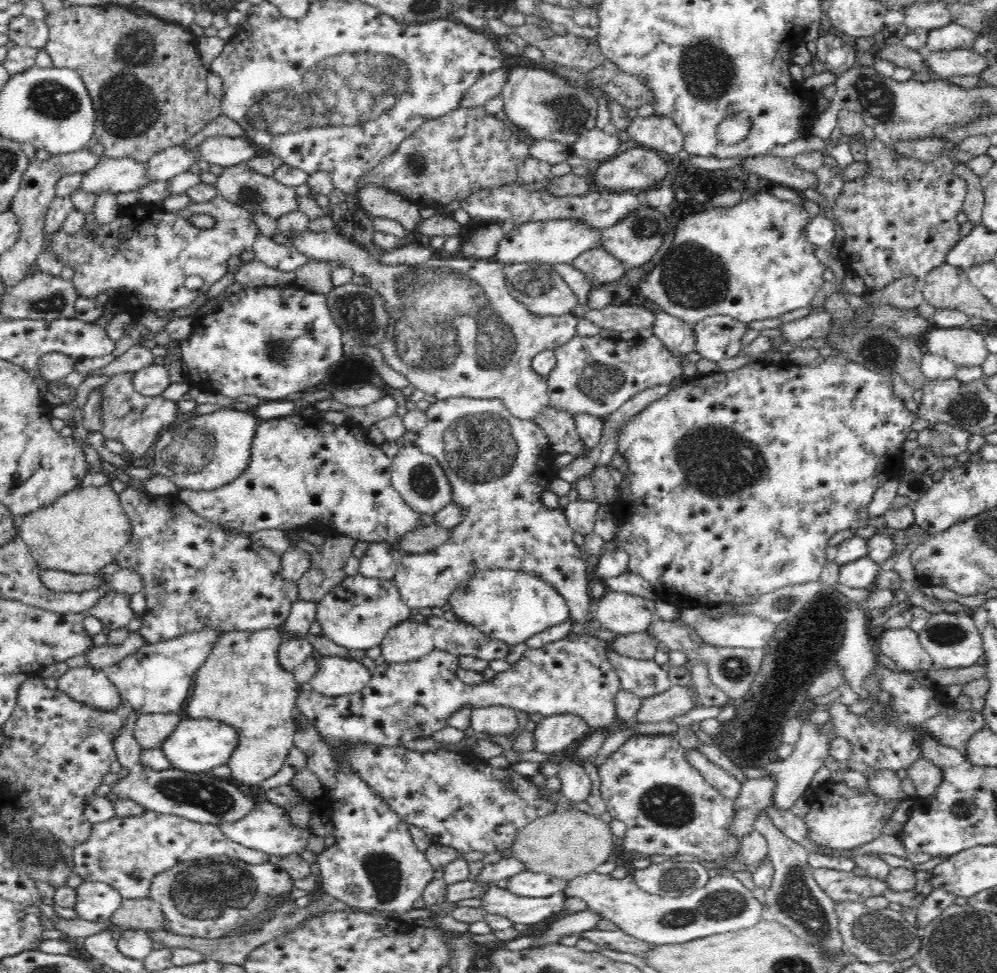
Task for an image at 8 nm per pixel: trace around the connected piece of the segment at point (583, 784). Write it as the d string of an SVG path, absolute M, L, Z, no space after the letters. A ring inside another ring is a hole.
M559 758L561 763L561 771L559 774L562 787L561 793L566 796L571 803L587 802L592 790L592 781L584 771L581 762L576 759L568 760Z

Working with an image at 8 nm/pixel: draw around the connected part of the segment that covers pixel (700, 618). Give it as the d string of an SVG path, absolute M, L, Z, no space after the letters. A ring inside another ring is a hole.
M700 607L682 609L680 622L691 628L699 641L714 647L764 648L777 628L752 614L710 618Z

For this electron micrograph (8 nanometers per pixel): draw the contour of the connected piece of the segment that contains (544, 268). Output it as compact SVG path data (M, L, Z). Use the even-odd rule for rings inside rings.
M518 263L504 265L509 292L528 311L542 316L570 314L578 306L578 298L571 286L548 263Z

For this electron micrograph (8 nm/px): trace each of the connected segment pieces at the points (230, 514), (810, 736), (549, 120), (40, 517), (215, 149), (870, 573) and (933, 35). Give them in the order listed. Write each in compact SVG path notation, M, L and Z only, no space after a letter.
M296 414L283 416L276 420L266 420L266 422L260 422L258 425L254 440L252 440L250 456L251 458L248 462L248 466L244 468L238 478L235 478L232 482L228 482L228 484L224 484L224 487L214 488L212 491L180 488L176 495L181 502L186 503L194 512L200 513L200 516L203 516L204 519L211 521L217 529L233 530L236 534L246 534L248 536L262 529L282 529L286 531L303 527L318 530L329 536L344 535L356 540L361 540L367 544L385 542L397 546L409 532L416 530L418 527L422 527L422 523L420 523L421 513L410 508L410 506L406 504L404 497L391 483L392 457L385 453L382 446L375 445L368 437L367 430L360 425L350 422L334 425L318 417L306 420L306 418L298 417Z
M805 721L801 728L800 738L796 743L796 750L788 758L776 762L758 763L758 768L764 769L775 776L777 785L773 796L772 805L774 809L790 811L793 804L812 786L812 777L819 768L824 766L824 760L828 757L829 744L830 740L826 734L820 732L820 726Z
M518 67L510 72L507 78L501 97L504 100L503 111L508 119L512 120L516 127L526 132L536 140L554 140L567 144L572 148L573 144L579 140L583 132L594 130L598 116L598 102L593 94L586 89L577 88L569 84L566 79L558 78L558 75L544 72L544 70L530 70L530 68Z
M110 482L102 486L80 484L52 504L28 513L20 526L20 537L28 545L41 569L72 574L100 574L131 539L131 523Z
M209 137L199 144L198 150L201 159L224 168L247 163L256 156L256 150L245 137Z
M865 556L849 564L839 566L838 580L841 585L850 588L869 589L882 572L881 568L882 566L874 563L869 556Z
M952 22L929 31L926 46L923 46L919 52L928 54L944 49L972 49L976 39L976 33L971 28Z

